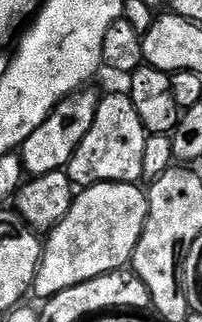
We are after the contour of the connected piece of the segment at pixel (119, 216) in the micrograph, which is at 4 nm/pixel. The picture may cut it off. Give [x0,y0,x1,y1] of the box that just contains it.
[32,184,149,302]

